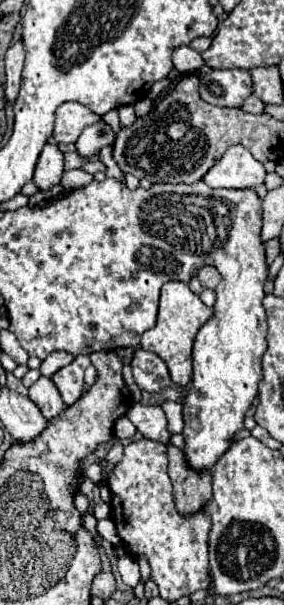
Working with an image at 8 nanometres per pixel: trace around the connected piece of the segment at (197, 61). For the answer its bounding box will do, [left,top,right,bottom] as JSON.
[173,46,203,74]

